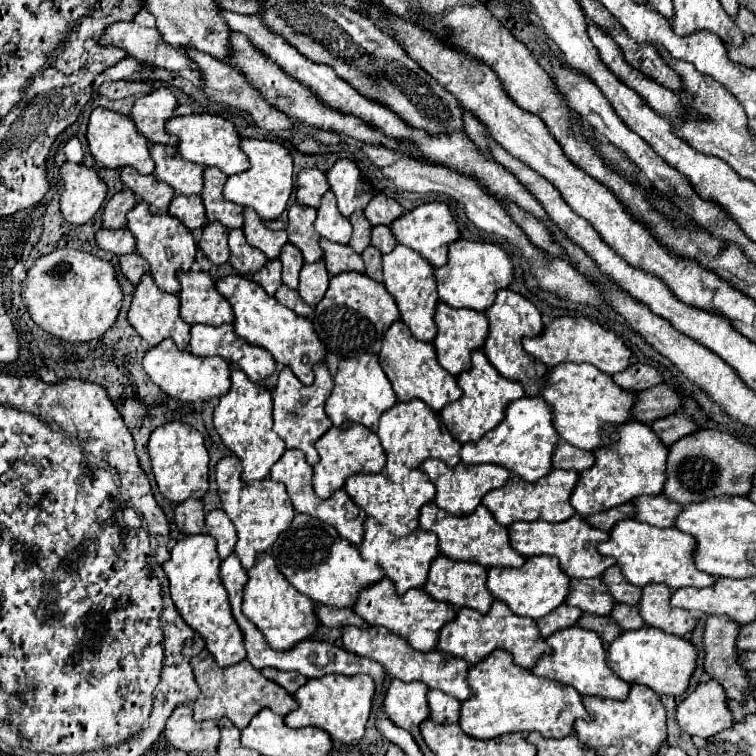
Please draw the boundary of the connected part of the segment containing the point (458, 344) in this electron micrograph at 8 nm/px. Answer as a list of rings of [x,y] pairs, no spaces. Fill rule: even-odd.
[[[438,301],[434,321],[438,327],[438,333],[436,333],[436,339],[432,341],[432,345],[436,347],[438,363],[452,375],[468,371],[470,369],[470,351],[476,347],[480,349],[480,345],[484,345],[484,333],[488,333],[488,325],[486,325],[488,321],[484,321],[484,315],[474,309],[456,309],[456,307],[446,305],[444,301]]]

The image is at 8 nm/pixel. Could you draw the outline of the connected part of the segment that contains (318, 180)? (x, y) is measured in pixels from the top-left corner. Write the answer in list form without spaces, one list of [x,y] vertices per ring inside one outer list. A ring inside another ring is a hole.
[[[302,169],[296,177],[296,199],[300,205],[318,207],[320,197],[328,191],[326,173],[318,169]]]

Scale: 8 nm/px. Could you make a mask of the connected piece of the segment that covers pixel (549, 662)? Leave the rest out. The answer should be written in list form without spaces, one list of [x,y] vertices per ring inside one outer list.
[[[572,625],[572,627],[552,633],[550,637],[546,637],[546,641],[548,641],[552,653],[542,655],[530,669],[532,673],[572,685],[580,695],[598,695],[598,697],[606,697],[606,699],[624,699],[628,695],[630,685],[620,681],[620,677],[616,677],[608,669],[608,665],[604,661],[604,645],[594,631]]]

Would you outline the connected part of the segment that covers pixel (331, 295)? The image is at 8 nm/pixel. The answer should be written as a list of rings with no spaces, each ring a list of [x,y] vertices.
[[[344,271],[330,277],[330,287],[312,315],[314,331],[326,347],[326,363],[332,371],[342,359],[358,357],[362,353],[380,353],[388,325],[398,319],[398,307],[386,287],[356,271]]]

